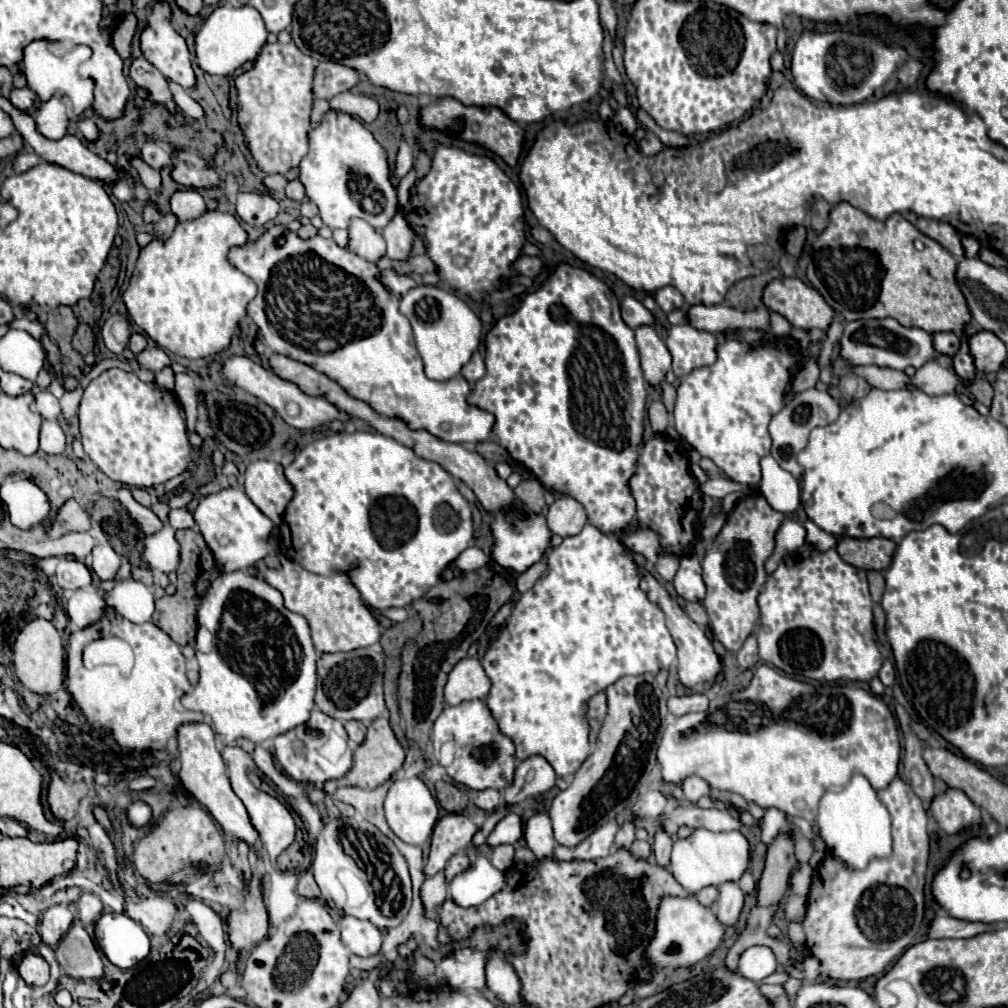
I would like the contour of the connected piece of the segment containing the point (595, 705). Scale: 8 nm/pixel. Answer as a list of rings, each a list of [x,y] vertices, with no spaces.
[[[596,693],[590,701],[588,701],[588,719],[598,719],[602,721],[606,717],[606,697],[604,693]]]

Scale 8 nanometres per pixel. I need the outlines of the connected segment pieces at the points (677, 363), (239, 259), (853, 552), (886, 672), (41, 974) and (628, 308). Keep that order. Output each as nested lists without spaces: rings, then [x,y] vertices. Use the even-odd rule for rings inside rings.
[[[672,325],[666,337],[666,347],[672,355],[672,371],[676,377],[686,377],[694,367],[712,365],[716,361],[716,335],[692,329],[690,325]]]
[[[272,225],[256,241],[232,247],[228,251],[228,263],[258,285],[258,293],[248,303],[246,313],[272,351],[314,367],[318,373],[336,381],[350,397],[368,403],[384,417],[404,421],[410,429],[424,429],[450,443],[480,443],[490,437],[494,417],[468,403],[470,385],[464,377],[432,381],[424,375],[410,321],[398,311],[398,297],[380,283],[380,269],[374,263],[336,245],[334,239],[320,235],[300,239],[298,233],[288,231],[284,225]],[[278,239],[284,239],[284,243],[276,245]]]
[[[844,537],[838,541],[836,551],[840,553],[840,557],[864,571],[884,571],[888,569],[892,555],[896,551],[896,543],[892,539],[882,539],[882,537],[874,537],[874,539],[850,539]]]
[[[884,659],[878,677],[880,677],[880,681],[882,681],[884,685],[888,685],[888,687],[894,683],[894,665],[892,665],[888,659]]]
[[[28,953],[22,959],[18,971],[28,985],[46,985],[50,979],[50,967],[40,953]]]
[[[626,297],[620,301],[622,307],[622,319],[628,327],[638,329],[642,325],[654,325],[656,317],[652,311],[648,311],[640,301],[636,301],[634,297]]]

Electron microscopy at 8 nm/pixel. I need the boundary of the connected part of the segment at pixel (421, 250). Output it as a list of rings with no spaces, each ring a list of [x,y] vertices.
[[[418,237],[414,241],[414,251],[412,251],[410,259],[406,259],[406,261],[392,261],[392,263],[394,263],[396,271],[400,271],[404,275],[412,275],[412,277],[438,271],[438,267],[434,265],[434,261],[426,253],[426,243],[424,243],[422,237]]]

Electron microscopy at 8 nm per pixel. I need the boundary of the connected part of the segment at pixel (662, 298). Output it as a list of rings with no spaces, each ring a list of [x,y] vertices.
[[[662,287],[654,293],[654,301],[656,305],[664,311],[664,313],[670,313],[674,309],[682,309],[684,307],[684,297],[678,289],[674,287]]]

